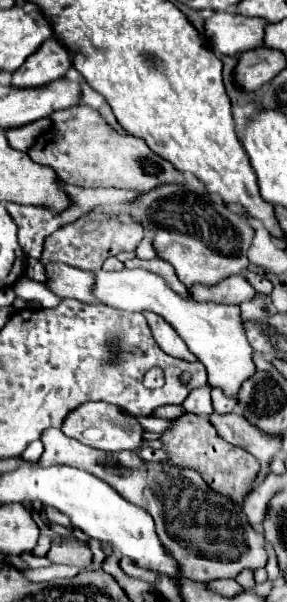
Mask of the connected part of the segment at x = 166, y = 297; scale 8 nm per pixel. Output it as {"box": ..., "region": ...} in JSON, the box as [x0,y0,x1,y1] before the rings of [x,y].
{"box":[94,270,256,398],"region":[[[96,270],[94,272],[94,298],[102,304],[128,310],[128,312],[142,312],[152,310],[164,320],[174,326],[174,330],[182,336],[190,352],[204,364],[208,372],[208,382],[212,388],[220,388],[226,396],[238,398],[242,382],[256,374],[256,364],[252,360],[252,348],[246,340],[242,312],[240,306],[222,306],[222,304],[200,304],[194,300],[182,300],[160,276],[146,272],[146,270]]]}

